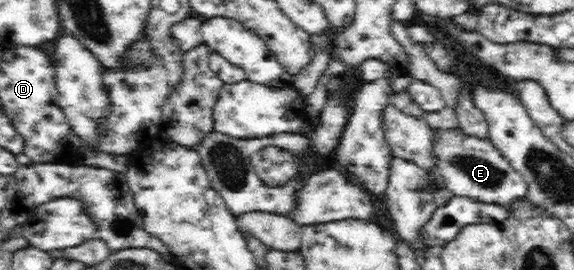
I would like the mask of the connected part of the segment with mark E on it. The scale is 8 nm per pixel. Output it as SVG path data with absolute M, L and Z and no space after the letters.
M458 127L452 130L437 130L433 155L439 158L439 165L429 174L430 183L439 189L448 189L453 196L471 196L481 202L502 206L527 198L529 184L489 139L465 135Z

